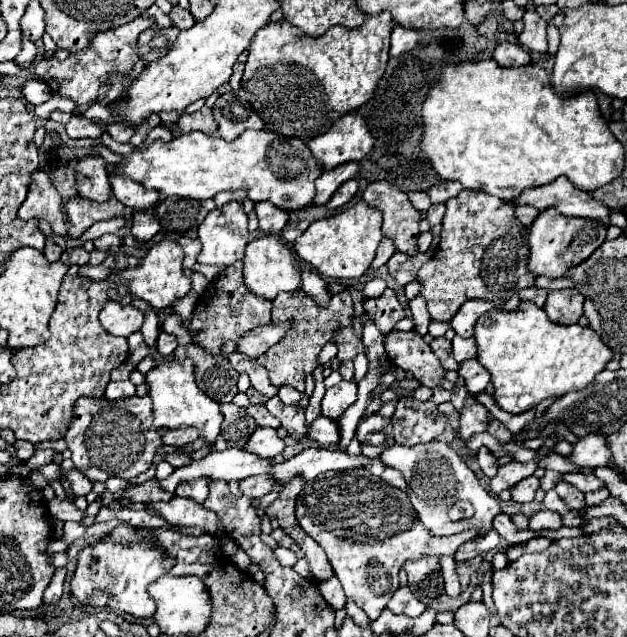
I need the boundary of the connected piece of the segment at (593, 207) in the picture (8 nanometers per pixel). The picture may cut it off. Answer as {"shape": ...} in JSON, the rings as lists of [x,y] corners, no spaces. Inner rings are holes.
{"shape":[[[558,177],[546,187],[526,189],[514,205],[532,205],[540,211],[556,207],[562,215],[568,217],[588,217],[610,225],[610,209],[604,203],[596,203],[590,193],[574,187],[566,177]]]}

